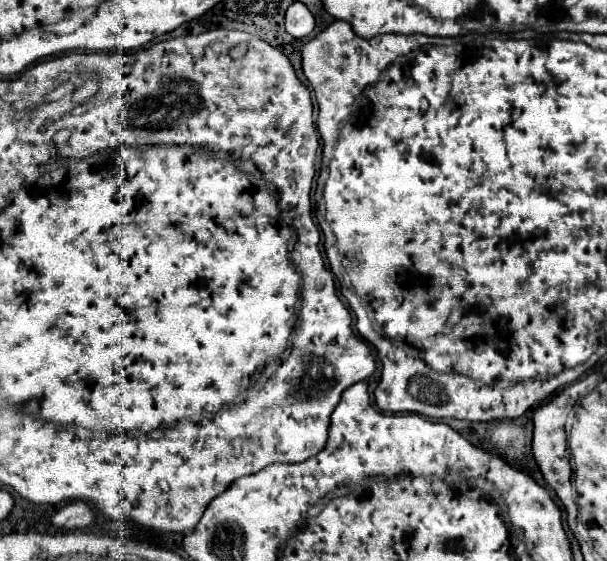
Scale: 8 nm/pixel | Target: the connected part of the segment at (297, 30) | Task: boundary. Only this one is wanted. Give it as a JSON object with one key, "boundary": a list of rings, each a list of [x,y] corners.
{"boundary":[[[293,2],[287,8],[285,28],[287,28],[287,32],[293,38],[305,38],[305,36],[309,36],[311,30],[313,30],[313,26],[315,26],[313,14],[307,10],[307,6],[303,2]]]}

